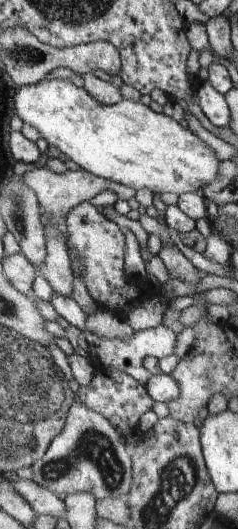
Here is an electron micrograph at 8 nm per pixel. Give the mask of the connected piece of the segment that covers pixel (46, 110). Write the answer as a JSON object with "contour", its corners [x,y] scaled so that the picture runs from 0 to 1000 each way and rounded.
{"contour":[[[282,149],[168,153],[147,161],[76,163],[67,180],[67,217],[101,234],[147,242],[172,261],[218,278],[244,280],[277,297],[332,312],[345,321],[387,327],[567,359],[622,357],[647,367],[845,365],[857,350],[916,335],[924,301],[908,289],[782,240],[714,221],[651,214],[592,193],[517,189],[483,198],[433,198],[353,168],[303,161]]]}

